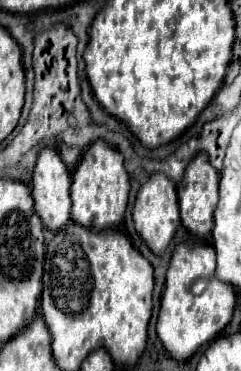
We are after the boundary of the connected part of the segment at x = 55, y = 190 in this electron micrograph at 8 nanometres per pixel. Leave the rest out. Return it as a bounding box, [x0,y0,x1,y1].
[32,149,70,231]

